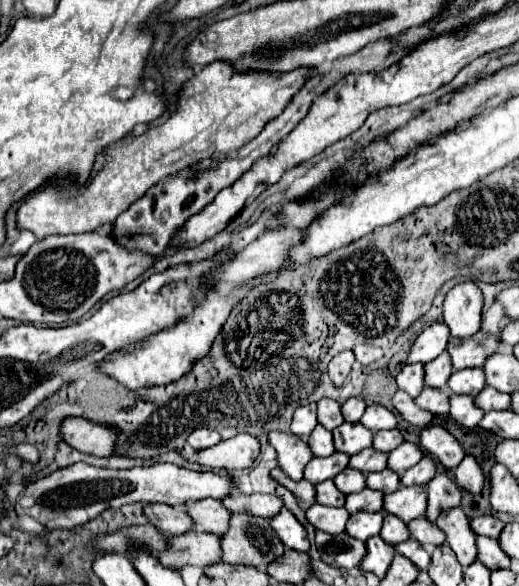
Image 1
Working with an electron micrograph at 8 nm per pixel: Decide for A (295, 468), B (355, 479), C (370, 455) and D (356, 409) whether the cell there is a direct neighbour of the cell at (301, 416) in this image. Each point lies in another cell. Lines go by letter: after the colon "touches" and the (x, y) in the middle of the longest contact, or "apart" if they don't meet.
A: touches (297, 435)
B: apart
C: apart
D: apart

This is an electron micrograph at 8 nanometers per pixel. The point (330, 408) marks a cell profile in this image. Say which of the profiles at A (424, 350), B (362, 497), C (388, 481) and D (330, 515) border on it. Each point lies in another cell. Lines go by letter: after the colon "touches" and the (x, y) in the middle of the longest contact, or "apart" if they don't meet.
A: apart
B: apart
C: apart
D: apart

